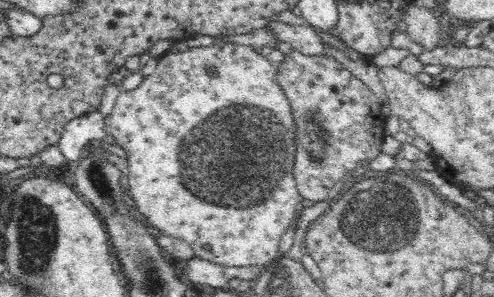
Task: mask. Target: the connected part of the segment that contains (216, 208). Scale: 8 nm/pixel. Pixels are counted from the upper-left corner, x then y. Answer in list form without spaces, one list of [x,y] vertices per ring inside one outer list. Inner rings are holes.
[[[219,42],[214,46],[189,48],[185,52],[175,54],[168,52],[157,59],[158,65],[154,73],[144,78],[142,84],[136,89],[127,91],[121,89],[114,111],[110,114],[110,118],[105,118],[105,131],[107,134],[112,134],[118,140],[120,148],[126,150],[128,154],[128,170],[132,176],[128,176],[125,183],[128,195],[135,203],[136,212],[146,224],[162,230],[165,235],[188,242],[196,257],[229,267],[264,265],[276,258],[279,254],[280,238],[290,228],[294,212],[296,212],[296,204],[301,200],[301,195],[297,190],[298,183],[293,173],[297,157],[295,143],[297,126],[294,113],[292,113],[292,105],[288,101],[288,96],[284,94],[283,88],[278,85],[277,66],[270,59],[258,53],[256,49],[258,48],[244,46],[244,44]],[[216,120],[222,120],[220,122],[223,128],[204,128],[204,124],[216,124]]]

